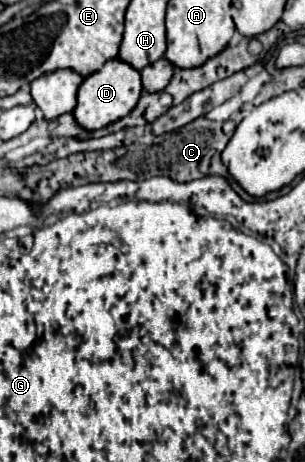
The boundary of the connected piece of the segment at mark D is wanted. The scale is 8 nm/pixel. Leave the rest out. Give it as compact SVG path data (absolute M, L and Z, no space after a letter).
M108 60L98 72L84 78L80 90L78 90L78 104L74 108L74 116L78 124L86 130L98 130L108 126L110 122L116 122L118 118L124 118L134 110L138 104L138 98L142 94L142 76L140 72L130 66L124 60Z

